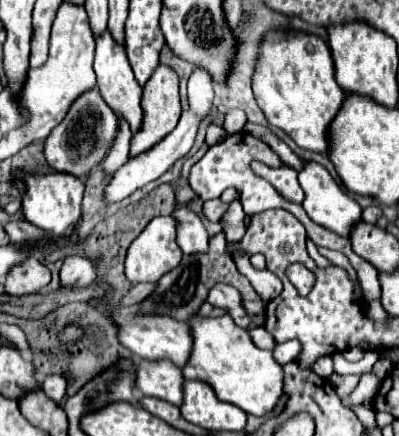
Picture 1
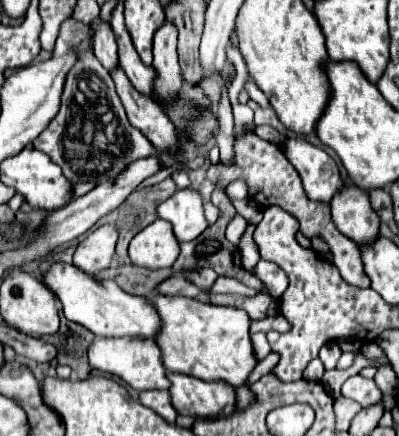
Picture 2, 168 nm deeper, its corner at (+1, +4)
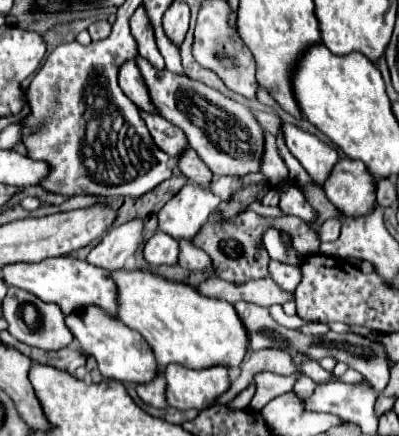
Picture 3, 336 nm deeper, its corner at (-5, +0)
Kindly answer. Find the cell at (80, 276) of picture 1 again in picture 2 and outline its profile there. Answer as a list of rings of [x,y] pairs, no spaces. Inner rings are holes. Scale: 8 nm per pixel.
[[[101,226],[89,234],[73,254],[73,266],[85,274],[97,274],[109,268],[117,242],[117,230],[113,226]]]

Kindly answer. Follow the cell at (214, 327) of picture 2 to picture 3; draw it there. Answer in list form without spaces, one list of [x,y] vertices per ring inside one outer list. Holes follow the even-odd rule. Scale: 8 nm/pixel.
[[[139,268],[111,272],[111,280],[117,286],[119,320],[145,338],[149,348],[155,352],[159,366],[167,366],[171,362],[193,370],[215,364],[223,364],[227,368],[241,366],[249,348],[247,332],[229,302],[203,296],[195,286],[173,282],[155,272]]]

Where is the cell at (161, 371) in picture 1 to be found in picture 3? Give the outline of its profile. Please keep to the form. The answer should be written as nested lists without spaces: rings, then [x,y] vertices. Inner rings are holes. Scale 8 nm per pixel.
[[[91,306],[81,312],[73,312],[73,314],[65,316],[65,324],[73,332],[73,336],[79,340],[81,348],[97,360],[99,372],[105,378],[137,384],[137,382],[151,380],[151,376],[157,372],[155,356],[153,356],[149,344],[143,340],[143,336],[139,336],[139,332],[121,324],[119,318],[111,316],[103,308]]]

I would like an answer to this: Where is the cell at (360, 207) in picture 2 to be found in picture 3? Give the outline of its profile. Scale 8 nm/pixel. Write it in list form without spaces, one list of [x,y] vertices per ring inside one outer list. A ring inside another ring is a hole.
[[[341,158],[333,166],[323,190],[345,216],[367,214],[375,206],[375,178],[359,160]]]

